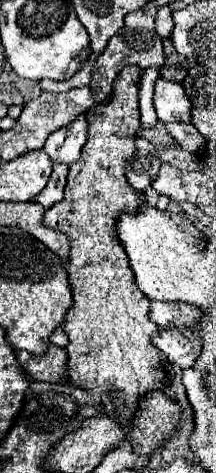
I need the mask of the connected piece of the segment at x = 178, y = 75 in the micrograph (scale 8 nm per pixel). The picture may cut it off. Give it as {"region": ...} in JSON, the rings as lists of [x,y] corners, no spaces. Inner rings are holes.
{"region":[[[162,39],[164,43],[164,55],[166,55],[166,63],[160,67],[160,77],[168,79],[168,81],[176,81],[176,83],[182,83],[186,79],[186,71],[188,71],[188,65],[186,61],[178,59],[178,53],[172,45],[170,39]]]}

